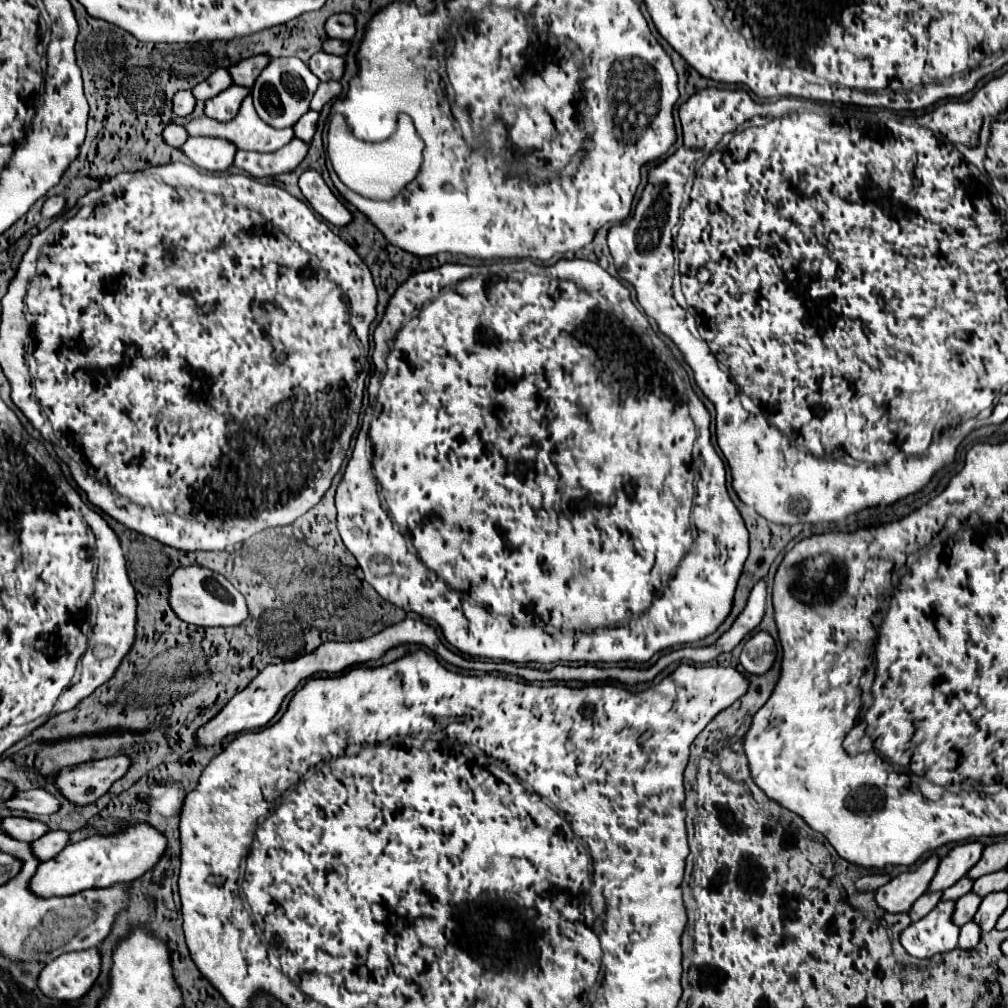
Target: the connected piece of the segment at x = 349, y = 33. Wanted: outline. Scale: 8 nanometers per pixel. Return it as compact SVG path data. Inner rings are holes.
M348 12L334 14L326 22L326 34L330 38L340 38L340 40L352 40L356 36L356 18Z

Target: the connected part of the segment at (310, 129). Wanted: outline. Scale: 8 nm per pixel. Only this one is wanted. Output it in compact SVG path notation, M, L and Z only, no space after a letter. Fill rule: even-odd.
M310 110L308 114L304 114L302 118L300 118L300 122L296 122L296 126L294 126L294 134L300 138L300 140L304 140L304 142L312 142L312 136L314 136L314 132L316 132L316 124L318 124L318 112L314 112L314 110Z

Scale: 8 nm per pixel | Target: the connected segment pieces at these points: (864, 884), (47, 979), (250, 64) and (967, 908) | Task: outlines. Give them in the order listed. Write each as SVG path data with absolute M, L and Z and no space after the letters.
M868 874L868 876L862 876L858 882L856 882L856 888L866 892L866 890L878 890L880 886L884 886L886 882L890 882L890 874Z
M98 948L68 952L48 962L40 972L38 986L46 996L60 1000L76 1000L84 996L100 974L102 956Z
M258 54L258 56L252 56L252 58L246 58L234 66L230 66L230 74L232 74L232 80L234 84L240 84L240 86L252 86L252 82L256 82L256 78L260 76L260 70L264 70L264 64L268 64L268 56L264 54Z
M970 892L970 894L964 894L964 898L960 898L960 900L956 902L954 922L960 924L960 926L964 926L966 922L970 922L970 920L974 918L980 902L982 902L982 898L976 898L976 894L972 894L972 892Z

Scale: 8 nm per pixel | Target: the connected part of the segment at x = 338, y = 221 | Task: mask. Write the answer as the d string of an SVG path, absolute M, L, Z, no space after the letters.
M306 170L300 176L300 190L308 204L328 222L338 228L348 226L352 222L352 212L338 200L338 196L328 188L322 176L316 170Z

